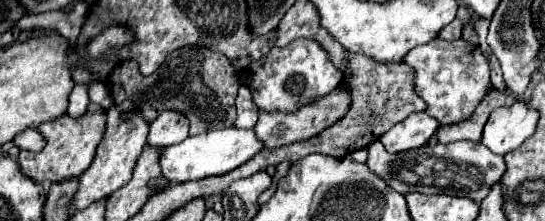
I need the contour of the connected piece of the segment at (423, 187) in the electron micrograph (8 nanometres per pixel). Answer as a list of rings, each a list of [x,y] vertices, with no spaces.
[[[457,142],[447,146],[421,146],[401,154],[389,154],[383,144],[371,144],[367,166],[399,194],[449,194],[467,196],[475,202],[481,202],[489,194],[489,188],[499,182],[505,174],[503,156],[495,156],[493,152],[489,152],[489,148],[471,142]]]

